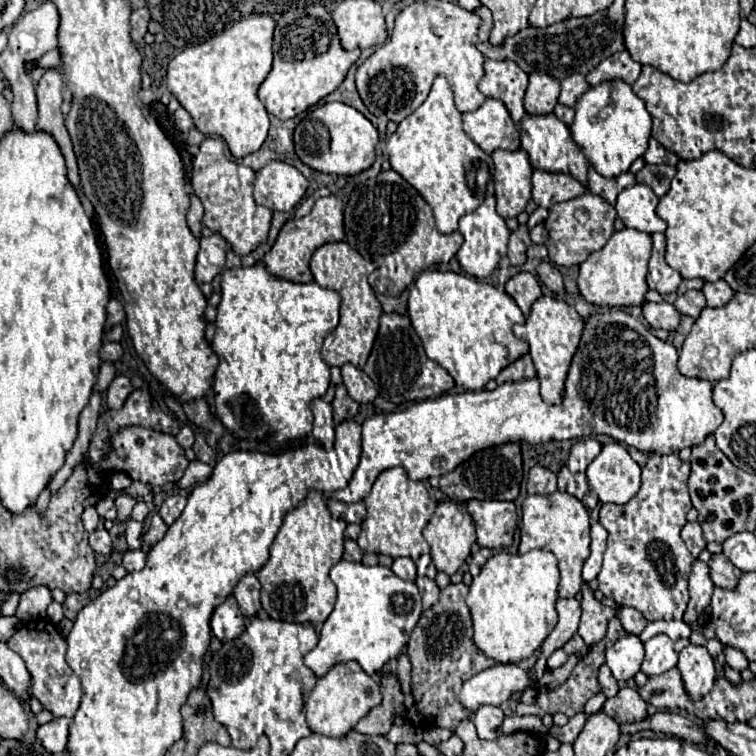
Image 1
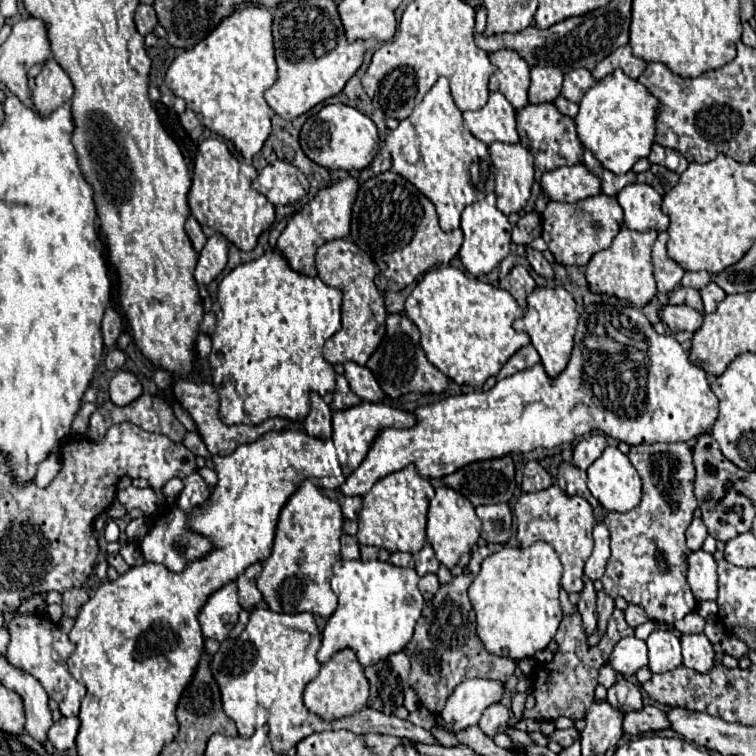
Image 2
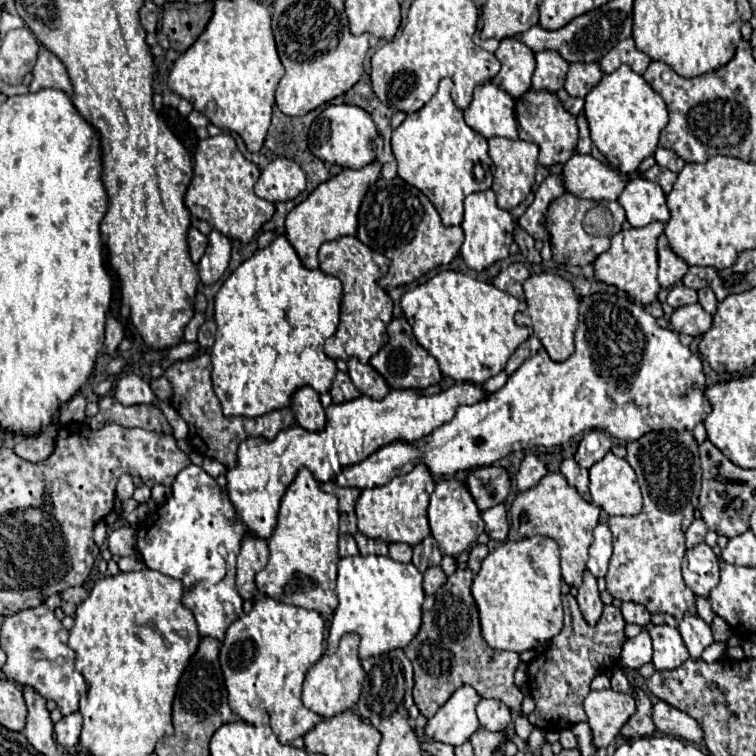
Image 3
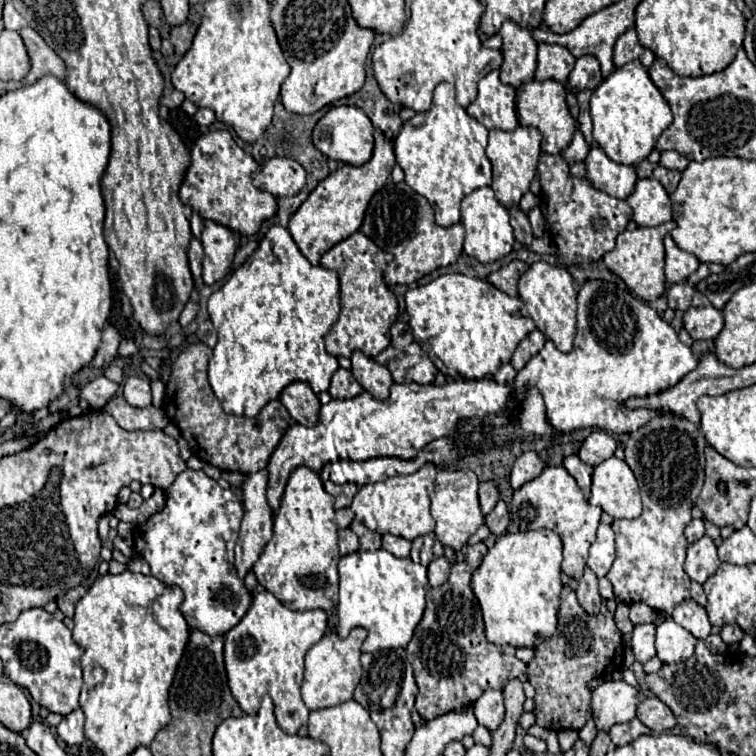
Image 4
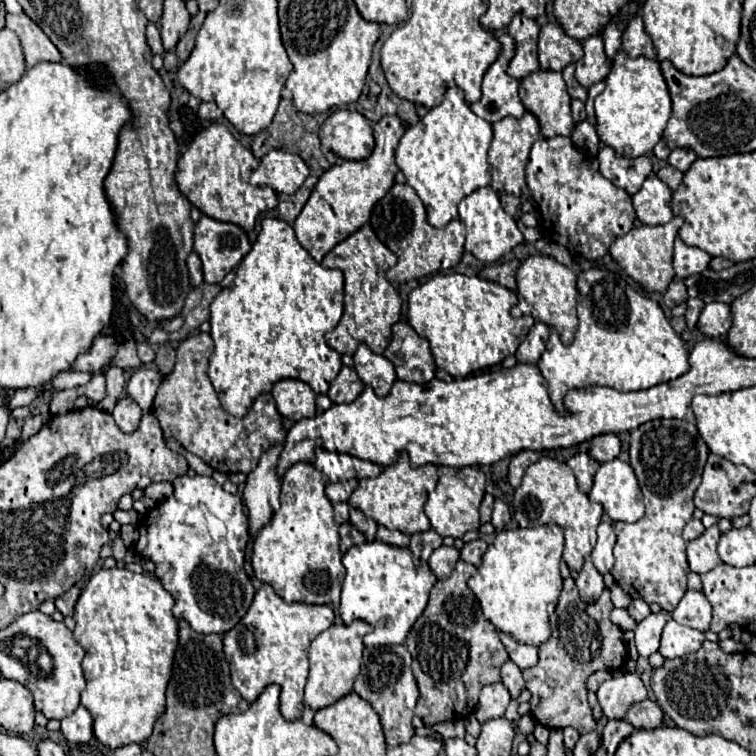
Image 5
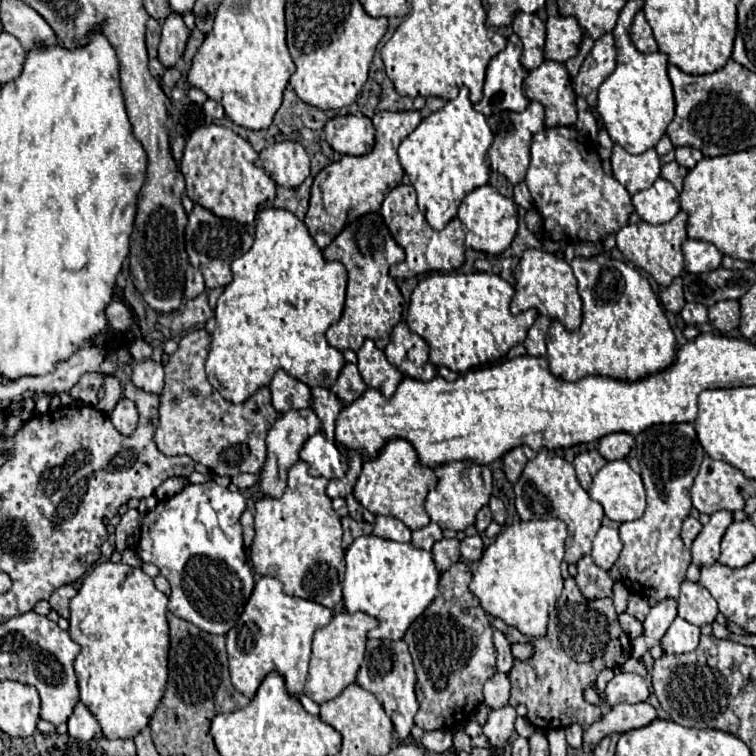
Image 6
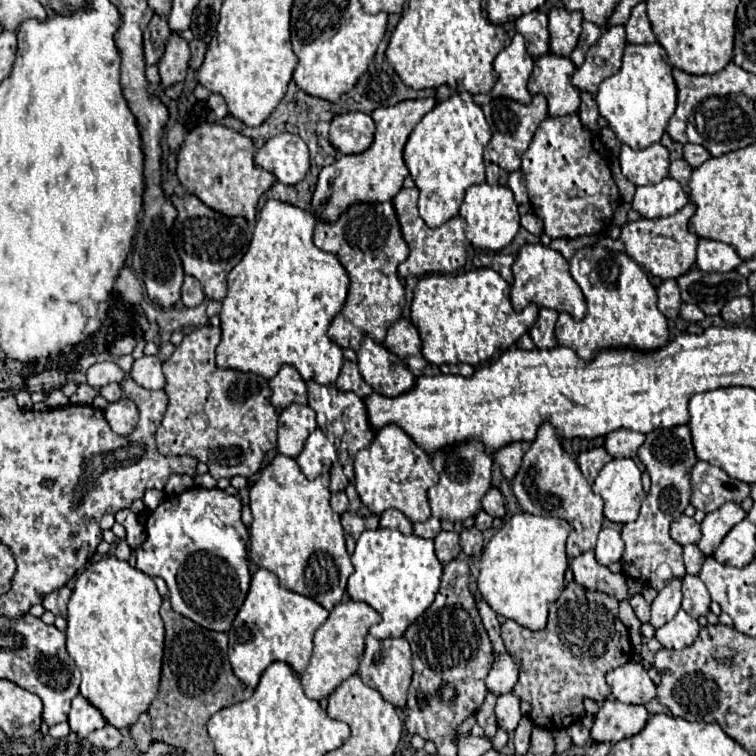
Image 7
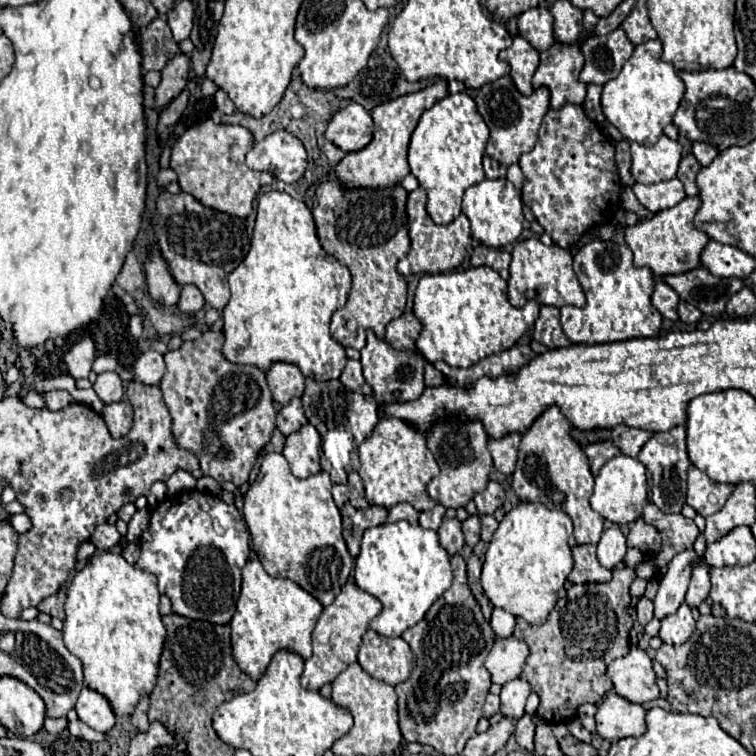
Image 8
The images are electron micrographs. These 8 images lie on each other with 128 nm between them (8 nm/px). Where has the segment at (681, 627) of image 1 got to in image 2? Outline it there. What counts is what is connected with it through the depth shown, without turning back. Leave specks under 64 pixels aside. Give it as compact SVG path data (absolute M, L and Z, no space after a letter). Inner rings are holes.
M649 620L648 622L638 626L635 628L635 636L639 639L646 640L648 636L654 631L654 630L674 630L674 625L670 625L666 622L661 621L652 621Z

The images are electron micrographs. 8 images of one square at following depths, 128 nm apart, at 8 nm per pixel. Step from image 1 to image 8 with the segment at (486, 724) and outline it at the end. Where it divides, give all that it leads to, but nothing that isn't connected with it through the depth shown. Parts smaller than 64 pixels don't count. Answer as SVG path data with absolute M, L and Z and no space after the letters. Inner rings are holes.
M498 638L486 656L484 666L488 668L494 684L506 684L514 678L518 678L524 670L528 658L528 646L522 640L510 638Z

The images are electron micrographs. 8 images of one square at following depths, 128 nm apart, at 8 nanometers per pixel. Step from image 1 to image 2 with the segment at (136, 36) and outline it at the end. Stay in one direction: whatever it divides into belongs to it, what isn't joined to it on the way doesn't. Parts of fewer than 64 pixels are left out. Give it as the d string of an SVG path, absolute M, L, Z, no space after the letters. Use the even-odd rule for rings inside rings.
M140 4L138 10L136 10L136 16L134 16L134 22L136 22L136 30L142 36L146 36L148 32L152 32L152 28L158 24L154 8L152 6L146 6L146 4Z

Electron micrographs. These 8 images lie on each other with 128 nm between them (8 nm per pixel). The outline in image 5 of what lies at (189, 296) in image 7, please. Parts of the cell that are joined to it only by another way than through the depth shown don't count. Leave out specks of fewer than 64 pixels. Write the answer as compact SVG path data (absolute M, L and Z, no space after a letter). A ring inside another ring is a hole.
M192 252L188 256L188 270L190 270L190 284L200 286L204 282L204 278L202 278L202 264L200 264L200 258L196 252Z

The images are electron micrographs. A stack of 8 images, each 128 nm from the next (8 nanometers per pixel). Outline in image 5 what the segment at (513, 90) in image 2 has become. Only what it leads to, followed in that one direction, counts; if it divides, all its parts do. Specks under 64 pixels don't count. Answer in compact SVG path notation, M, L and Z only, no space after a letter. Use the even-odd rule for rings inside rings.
M516 14L512 18L512 22L508 24L506 32L516 42L516 54L510 60L510 66L508 66L506 72L512 78L522 80L524 76L530 76L532 72L540 70L540 64L536 60L536 40L538 40L540 26L532 18Z

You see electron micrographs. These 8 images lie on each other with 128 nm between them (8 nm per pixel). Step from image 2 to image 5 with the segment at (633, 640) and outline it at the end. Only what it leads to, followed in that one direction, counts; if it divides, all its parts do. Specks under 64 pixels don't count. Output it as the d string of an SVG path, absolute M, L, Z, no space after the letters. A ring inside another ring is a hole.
M662 610L660 614L650 614L642 622L638 622L634 632L636 632L636 648L638 648L640 656L648 658L650 654L658 652L660 634L662 634L662 628L668 620L670 620L670 612Z

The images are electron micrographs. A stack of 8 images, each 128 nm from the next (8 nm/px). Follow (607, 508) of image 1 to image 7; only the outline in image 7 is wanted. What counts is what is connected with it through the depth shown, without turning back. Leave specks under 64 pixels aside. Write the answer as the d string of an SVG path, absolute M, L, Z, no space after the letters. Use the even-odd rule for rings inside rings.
M688 424L674 428L658 428L646 434L644 444L638 448L638 458L652 478L652 486L646 494L646 500L642 502L638 520L634 524L622 526L622 540L626 544L626 550L620 564L626 578L632 578L660 592L674 578L682 580L686 576L682 562L682 546L672 540L670 524L680 518L690 504L690 472L698 462Z

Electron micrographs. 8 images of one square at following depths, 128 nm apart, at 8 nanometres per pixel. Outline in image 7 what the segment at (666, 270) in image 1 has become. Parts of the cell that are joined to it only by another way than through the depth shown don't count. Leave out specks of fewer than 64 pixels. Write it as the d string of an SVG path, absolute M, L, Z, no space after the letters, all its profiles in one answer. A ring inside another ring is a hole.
M698 240L696 250L696 266L702 272L730 272L740 264L740 256L736 256L736 250L724 242L716 240Z

